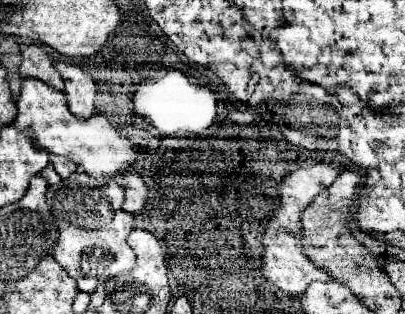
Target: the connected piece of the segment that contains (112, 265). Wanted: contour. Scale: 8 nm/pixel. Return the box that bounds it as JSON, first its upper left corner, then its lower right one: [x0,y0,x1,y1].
[46,185,132,285]

